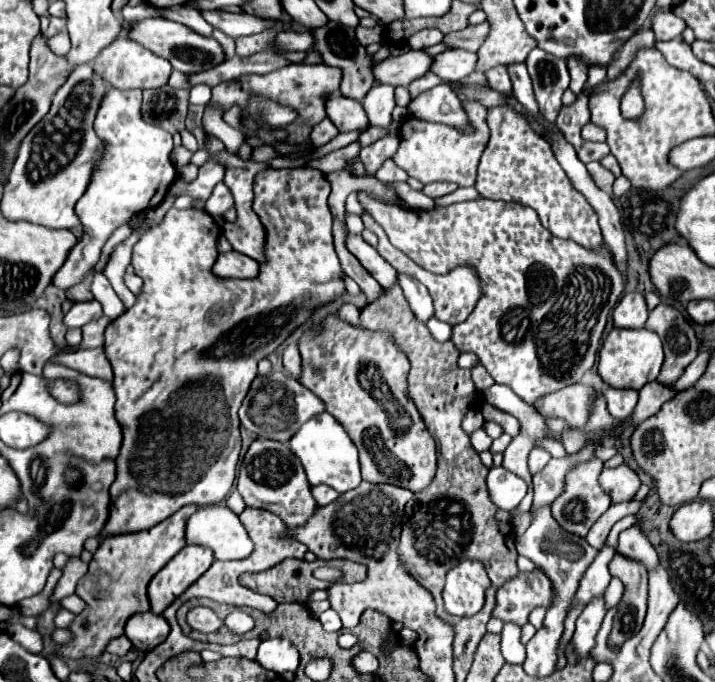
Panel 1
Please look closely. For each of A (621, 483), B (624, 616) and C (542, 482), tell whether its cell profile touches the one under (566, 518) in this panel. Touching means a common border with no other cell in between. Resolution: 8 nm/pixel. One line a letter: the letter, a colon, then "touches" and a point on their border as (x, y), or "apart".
A: touches (602, 487)
B: apart
C: touches (566, 475)

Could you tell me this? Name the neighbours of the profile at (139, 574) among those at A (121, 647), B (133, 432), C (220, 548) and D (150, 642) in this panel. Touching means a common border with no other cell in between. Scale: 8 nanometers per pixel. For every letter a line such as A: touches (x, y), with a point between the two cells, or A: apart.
A: touches (113, 639)
B: touches (152, 525)
C: touches (186, 523)
D: touches (131, 616)

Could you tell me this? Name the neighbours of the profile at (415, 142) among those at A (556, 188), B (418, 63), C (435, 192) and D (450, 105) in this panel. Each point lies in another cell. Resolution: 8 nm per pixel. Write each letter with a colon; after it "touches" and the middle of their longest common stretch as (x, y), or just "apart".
A: touches (485, 146)
B: apart
C: touches (443, 181)
D: touches (446, 123)

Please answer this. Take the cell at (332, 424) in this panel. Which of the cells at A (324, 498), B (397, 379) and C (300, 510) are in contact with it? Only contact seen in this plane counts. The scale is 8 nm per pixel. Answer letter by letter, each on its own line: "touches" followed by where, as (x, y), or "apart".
A: touches (328, 486)
B: touches (351, 440)
C: touches (300, 462)

